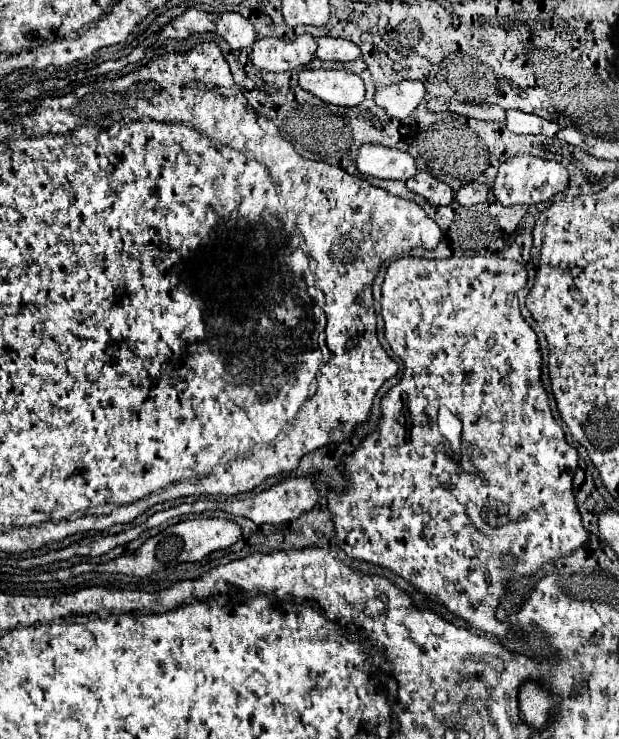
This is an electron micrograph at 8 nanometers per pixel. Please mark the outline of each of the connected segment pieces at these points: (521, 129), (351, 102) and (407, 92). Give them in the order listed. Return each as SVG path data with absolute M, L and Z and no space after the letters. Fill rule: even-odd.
M507 110L507 128L515 134L545 134L555 136L559 132L559 124L539 118L537 114L527 114L521 110Z
M301 70L299 86L323 102L335 106L357 106L363 102L363 80L349 70Z
M401 80L397 84L379 88L375 92L375 104L381 106L391 118L407 118L421 104L425 86L419 80Z

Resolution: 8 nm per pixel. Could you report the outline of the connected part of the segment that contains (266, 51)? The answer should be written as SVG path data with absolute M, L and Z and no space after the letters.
M309 34L287 42L281 38L259 38L253 44L251 60L259 70L287 72L305 66L313 58L315 46L315 38Z

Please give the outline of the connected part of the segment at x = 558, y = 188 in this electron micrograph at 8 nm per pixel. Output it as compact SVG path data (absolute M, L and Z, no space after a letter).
M513 156L511 160L505 160L499 166L495 184L493 184L493 194L503 206L511 204L537 204L553 198L555 194L563 192L567 188L569 176L567 168L559 162L553 160L543 160L537 156Z

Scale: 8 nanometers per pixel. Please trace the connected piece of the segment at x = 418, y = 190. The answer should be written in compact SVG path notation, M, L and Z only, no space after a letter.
M417 172L411 180L407 180L407 188L411 192L427 198L435 206L447 206L453 202L451 186L447 186L445 182L439 182L437 178L433 178L427 172Z

